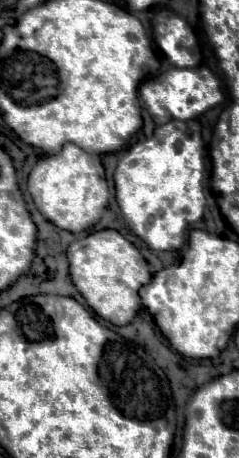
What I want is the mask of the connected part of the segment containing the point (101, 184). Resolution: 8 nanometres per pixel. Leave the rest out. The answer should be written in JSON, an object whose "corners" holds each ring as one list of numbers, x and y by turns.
{"corners":[[65,143,57,155,47,155,39,159,29,173,27,189,41,215,59,229,71,233,81,233,93,227,101,219,101,213,107,207,109,199,107,181,97,169,93,155,83,151,75,143]]}

